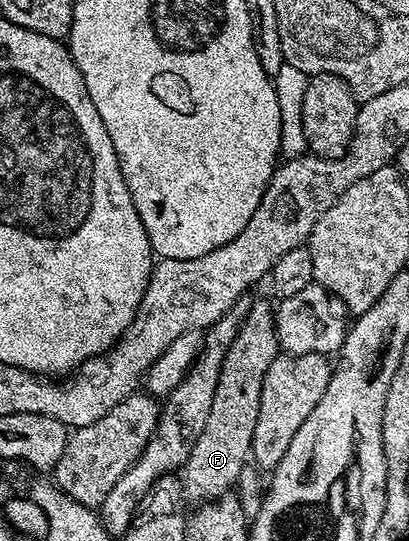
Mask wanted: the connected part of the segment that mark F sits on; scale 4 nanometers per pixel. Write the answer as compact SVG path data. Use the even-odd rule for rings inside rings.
M258 299L252 300L237 339L233 339L229 351L225 351L225 363L221 363L221 375L217 379L217 391L213 391L213 407L205 422L205 431L201 431L197 443L193 443L193 451L181 470L184 490L192 502L206 503L228 496L247 461L249 465L253 427L257 427L257 411L261 407L261 383L265 371L269 371L269 363L280 353L275 334L275 309Z

